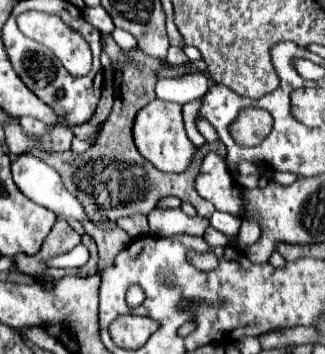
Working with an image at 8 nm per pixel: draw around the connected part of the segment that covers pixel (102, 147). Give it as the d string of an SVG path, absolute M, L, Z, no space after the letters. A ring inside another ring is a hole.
M135 47L131 51L123 51L127 57L127 63L113 63L115 105L113 105L109 121L105 123L101 135L95 141L95 145L81 155L77 155L73 151L51 153L51 155L41 153L41 151L31 151L31 153L41 157L49 167L53 167L61 175L67 191L73 193L79 199L79 203L85 203L85 211L89 211L89 217L93 223L115 221L119 217L127 217L127 215L135 215L135 213L147 215L159 203L159 199L163 199L167 195L175 195L183 201L189 201L201 217L211 217L215 207L211 201L205 201L201 195L197 195L195 179L199 175L201 161L205 159L205 155L209 151L219 153L223 157L223 161L227 163L225 145L223 143L207 143L205 147L197 149L197 155L193 157L193 167L189 167L189 171L183 171L181 175L165 175L165 173L157 171L153 165L145 163L145 159L141 159L141 155L133 147L133 135L131 135L133 115L155 97L155 91L153 91L155 81L157 81L155 71L161 69L159 77L181 77L191 68L202 69L202 72L206 72L207 65L202 59L199 59L183 64L181 67L169 67L169 63L165 59L145 55L139 47ZM163 67L169 67L169 69L163 69Z

